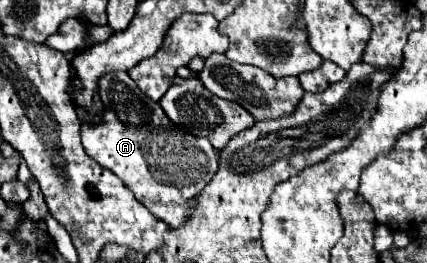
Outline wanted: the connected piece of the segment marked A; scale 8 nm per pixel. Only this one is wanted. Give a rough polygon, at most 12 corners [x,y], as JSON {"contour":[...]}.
{"contour":[[124,71],[82,109],[82,145],[156,219],[180,227],[218,169]]}

